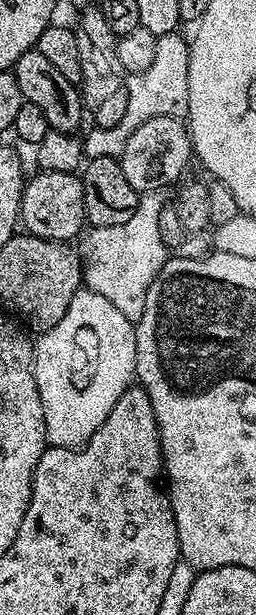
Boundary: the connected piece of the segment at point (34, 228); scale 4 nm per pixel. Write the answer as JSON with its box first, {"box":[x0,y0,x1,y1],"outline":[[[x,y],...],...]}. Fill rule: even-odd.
{"box":[19,170,86,244],"outline":[[[39,170],[26,179],[19,209],[19,220],[26,233],[67,244],[72,241],[70,238],[78,239],[84,233],[86,216],[83,180],[78,173]]]}

